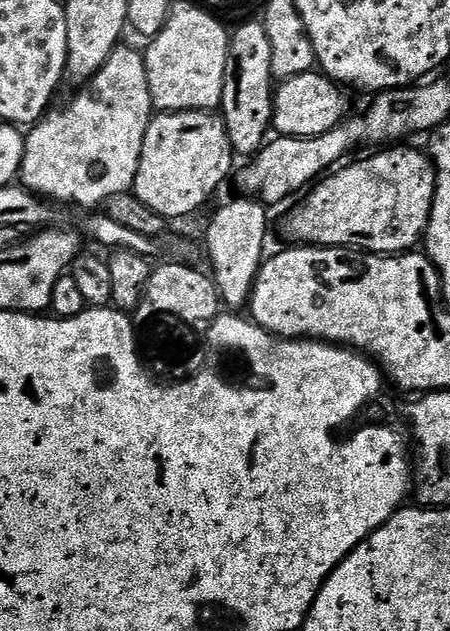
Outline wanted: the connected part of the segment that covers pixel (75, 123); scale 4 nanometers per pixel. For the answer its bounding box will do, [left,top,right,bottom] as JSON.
[22,46,153,210]

